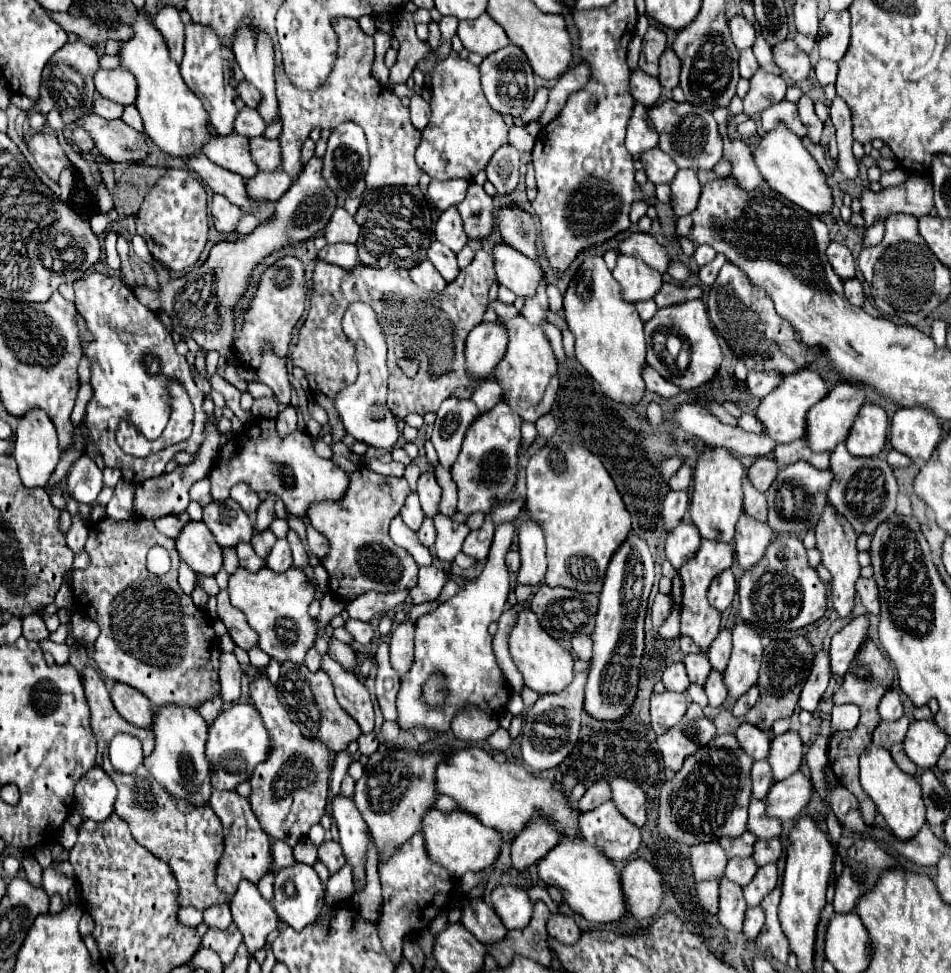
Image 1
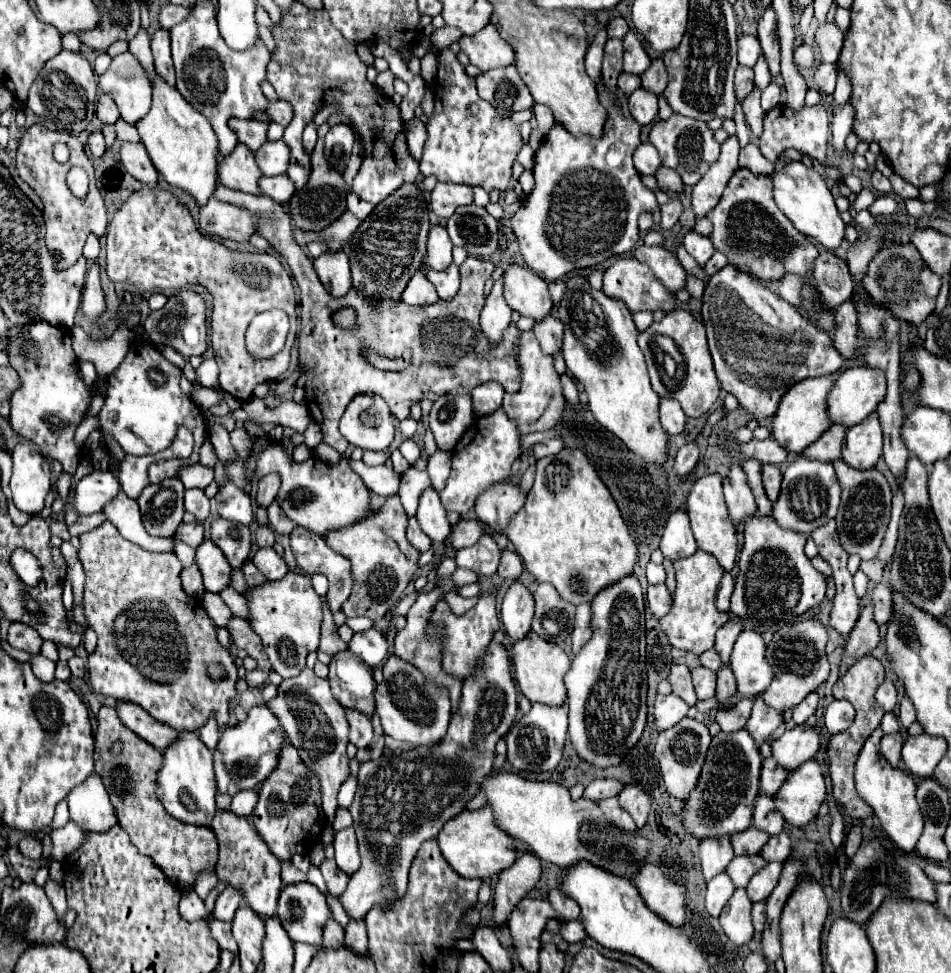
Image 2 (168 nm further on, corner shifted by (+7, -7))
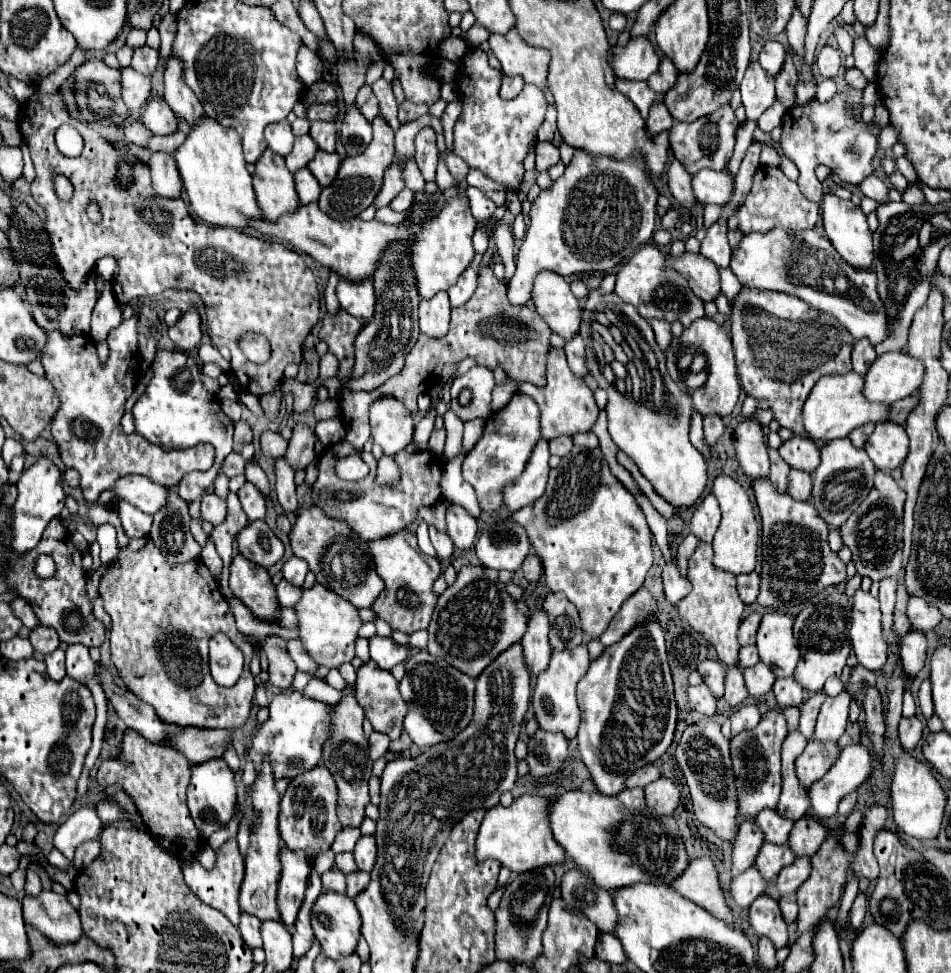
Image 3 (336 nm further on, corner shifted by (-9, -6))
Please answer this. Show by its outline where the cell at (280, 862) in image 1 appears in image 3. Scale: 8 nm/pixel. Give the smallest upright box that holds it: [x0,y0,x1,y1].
[322,871,346,893]

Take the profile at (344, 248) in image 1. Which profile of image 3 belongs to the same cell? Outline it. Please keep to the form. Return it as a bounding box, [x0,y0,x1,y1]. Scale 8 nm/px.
[336,279,376,323]

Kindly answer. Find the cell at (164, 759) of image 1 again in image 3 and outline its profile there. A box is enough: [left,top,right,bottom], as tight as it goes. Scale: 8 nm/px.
[188,759,238,841]

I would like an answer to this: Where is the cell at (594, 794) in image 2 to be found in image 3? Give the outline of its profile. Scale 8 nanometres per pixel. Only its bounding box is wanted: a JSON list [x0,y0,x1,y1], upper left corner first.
[626,765,660,787]

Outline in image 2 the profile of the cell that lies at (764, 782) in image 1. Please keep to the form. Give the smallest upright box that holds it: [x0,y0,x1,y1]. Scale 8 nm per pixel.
[760,758,788,796]

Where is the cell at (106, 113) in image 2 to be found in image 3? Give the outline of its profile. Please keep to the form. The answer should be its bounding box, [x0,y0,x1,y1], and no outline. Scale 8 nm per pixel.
[122,67,152,113]

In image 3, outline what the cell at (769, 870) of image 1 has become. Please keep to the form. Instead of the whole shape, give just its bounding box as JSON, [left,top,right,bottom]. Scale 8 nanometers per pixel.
[778,857,812,895]

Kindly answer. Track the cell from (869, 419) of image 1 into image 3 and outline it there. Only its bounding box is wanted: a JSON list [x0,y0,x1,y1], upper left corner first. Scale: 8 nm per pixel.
[864,423,908,471]

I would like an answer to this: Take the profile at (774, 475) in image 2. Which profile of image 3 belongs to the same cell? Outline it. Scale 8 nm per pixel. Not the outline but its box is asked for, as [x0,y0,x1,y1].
[788,469,812,501]

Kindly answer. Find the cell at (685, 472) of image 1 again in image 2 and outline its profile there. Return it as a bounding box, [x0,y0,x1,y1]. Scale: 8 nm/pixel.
[674,442,698,478]

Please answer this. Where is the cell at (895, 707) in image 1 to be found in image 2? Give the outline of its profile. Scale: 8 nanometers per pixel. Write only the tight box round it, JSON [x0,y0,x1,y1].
[876,680,898,712]

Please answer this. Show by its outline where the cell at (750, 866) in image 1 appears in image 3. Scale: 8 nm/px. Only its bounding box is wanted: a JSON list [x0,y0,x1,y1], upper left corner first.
[756,843,796,879]

